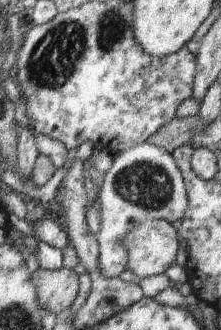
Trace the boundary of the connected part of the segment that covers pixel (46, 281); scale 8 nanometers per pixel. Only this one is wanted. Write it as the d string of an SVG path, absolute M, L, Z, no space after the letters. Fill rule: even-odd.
M40 267L32 272L30 282L36 288L40 310L52 314L68 310L79 293L78 276L74 270L64 267L54 271Z

